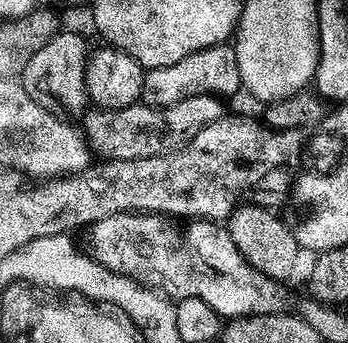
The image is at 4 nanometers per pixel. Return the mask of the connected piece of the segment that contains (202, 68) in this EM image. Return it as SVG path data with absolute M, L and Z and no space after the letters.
M225 43L206 47L202 51L194 51L194 55L186 55L186 59L178 59L178 63L170 63L170 67L147 70L144 75L142 101L143 104L165 109L174 103L182 103L182 99L190 99L198 95L225 95L224 93L241 92L241 89L236 50L231 44Z

